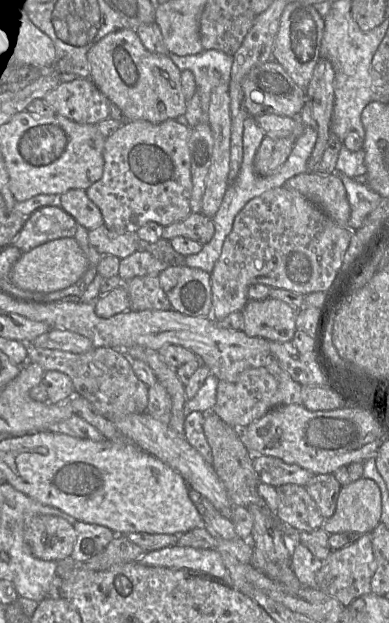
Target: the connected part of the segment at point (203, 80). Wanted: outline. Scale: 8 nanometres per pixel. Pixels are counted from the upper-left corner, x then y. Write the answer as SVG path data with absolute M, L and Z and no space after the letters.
M203 50L196 55L178 56L169 53L168 56L182 72L189 70L193 73L198 94L203 110L202 121L207 121L207 111L211 92L220 83L229 85L232 56L218 50Z

